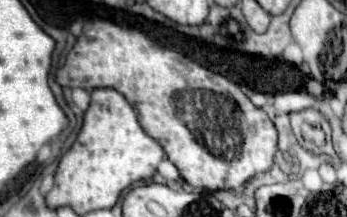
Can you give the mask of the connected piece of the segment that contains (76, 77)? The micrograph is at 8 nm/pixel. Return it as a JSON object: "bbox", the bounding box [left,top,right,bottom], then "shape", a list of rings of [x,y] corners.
{"bbox":[55,21,277,191],"shape":[[[97,21],[97,27],[89,29],[89,33],[77,39],[55,79],[61,87],[81,87],[87,91],[97,87],[111,87],[123,93],[123,97],[131,105],[135,105],[143,131],[163,147],[167,159],[193,187],[201,187],[207,191],[239,189],[247,179],[267,171],[273,165],[273,155],[277,149],[277,129],[267,113],[257,109],[247,99],[247,95],[243,95],[239,85],[229,81],[227,77],[211,73],[199,63],[197,69],[191,69],[185,55],[157,45],[137,29],[119,27],[111,21]]]}

